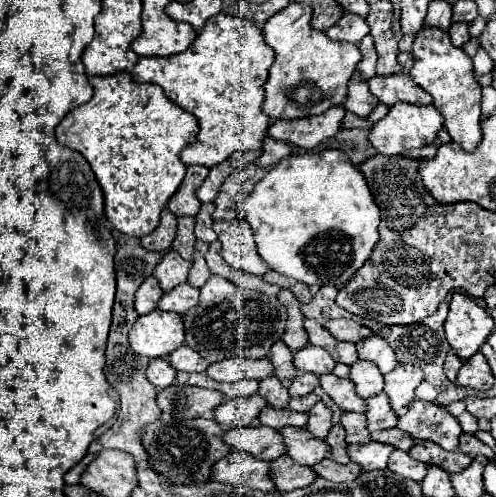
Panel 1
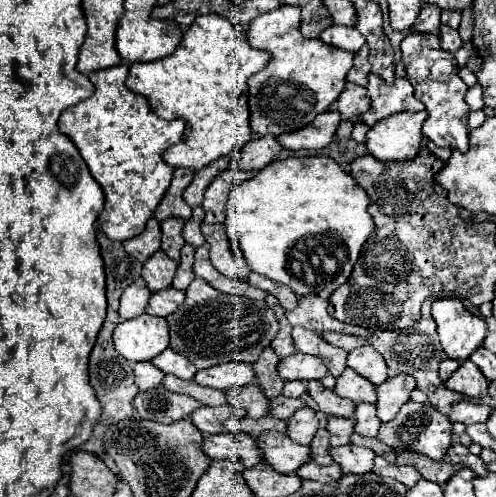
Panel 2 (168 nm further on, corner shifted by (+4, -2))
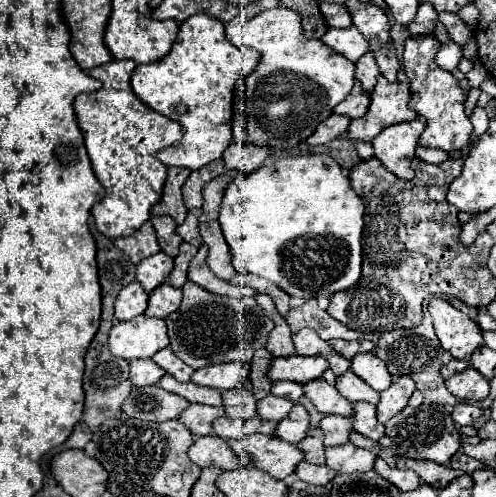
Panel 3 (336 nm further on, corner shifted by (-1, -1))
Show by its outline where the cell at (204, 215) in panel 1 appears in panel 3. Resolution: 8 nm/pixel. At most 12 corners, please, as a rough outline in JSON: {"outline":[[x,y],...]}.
{"outline":[[191,209],[187,219],[177,227],[177,233],[199,247],[201,209]]}

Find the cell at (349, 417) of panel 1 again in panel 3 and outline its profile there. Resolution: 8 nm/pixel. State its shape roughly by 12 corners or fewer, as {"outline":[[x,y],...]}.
{"outline":[[325,415],[325,445],[345,445],[353,431],[351,417]]}

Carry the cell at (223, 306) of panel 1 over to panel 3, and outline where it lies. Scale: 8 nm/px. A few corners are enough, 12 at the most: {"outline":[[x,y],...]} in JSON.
{"outline":[[193,281],[165,317],[171,349],[193,369],[251,361],[273,321],[255,297]]}

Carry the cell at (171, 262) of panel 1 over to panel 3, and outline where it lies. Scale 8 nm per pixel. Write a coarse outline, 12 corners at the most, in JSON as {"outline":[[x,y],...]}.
{"outline":[[167,253],[137,265],[137,281],[151,293],[169,279],[173,259]]}

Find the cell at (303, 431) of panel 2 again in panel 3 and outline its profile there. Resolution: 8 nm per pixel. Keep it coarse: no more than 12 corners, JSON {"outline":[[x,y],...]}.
{"outline":[[295,403],[279,421],[275,435],[299,443],[309,429],[309,413]]}

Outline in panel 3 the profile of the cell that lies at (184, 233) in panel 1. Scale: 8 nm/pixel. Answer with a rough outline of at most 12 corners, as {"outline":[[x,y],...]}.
{"outline":[[151,217],[161,251],[169,257],[179,253],[183,239],[171,217]]}

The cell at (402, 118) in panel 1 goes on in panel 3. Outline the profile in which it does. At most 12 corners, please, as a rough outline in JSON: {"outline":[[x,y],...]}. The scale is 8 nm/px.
{"outline":[[427,119],[385,127],[371,141],[397,177],[413,179],[411,159]]}

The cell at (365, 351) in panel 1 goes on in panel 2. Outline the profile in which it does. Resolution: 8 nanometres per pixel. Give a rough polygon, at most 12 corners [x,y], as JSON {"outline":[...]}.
{"outline":[[370,346],[348,354],[348,368],[382,384],[386,376],[384,358]]}

